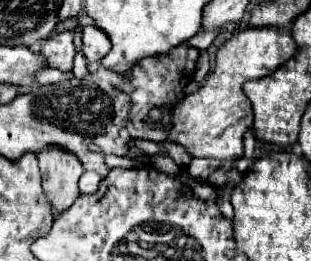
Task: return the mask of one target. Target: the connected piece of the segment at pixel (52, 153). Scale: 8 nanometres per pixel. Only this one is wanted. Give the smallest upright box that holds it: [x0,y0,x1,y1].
[38,148,84,216]

